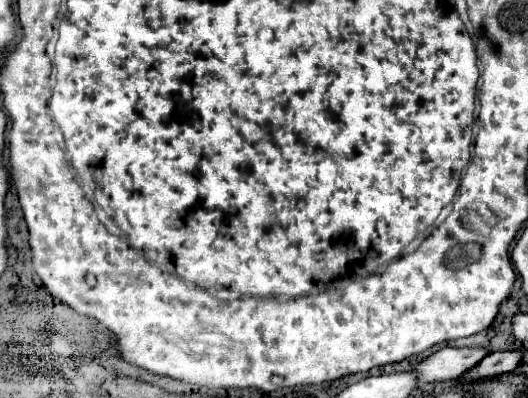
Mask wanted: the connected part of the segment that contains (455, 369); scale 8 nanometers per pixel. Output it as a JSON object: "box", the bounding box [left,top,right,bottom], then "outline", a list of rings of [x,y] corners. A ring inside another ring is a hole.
{"box":[414,348,488,382],"outline":[[[440,348],[430,354],[422,362],[414,366],[416,378],[422,382],[440,382],[440,380],[456,380],[460,374],[476,366],[488,352],[484,348]]]}

